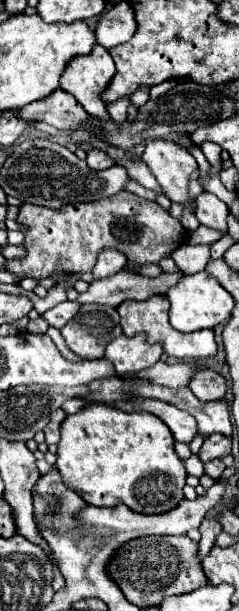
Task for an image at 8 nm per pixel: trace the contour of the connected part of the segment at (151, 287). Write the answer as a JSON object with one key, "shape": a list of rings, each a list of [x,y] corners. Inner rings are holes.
{"shape":[[[122,269],[106,279],[92,281],[88,291],[80,293],[78,301],[116,307],[118,303],[122,303],[126,299],[148,299],[156,293],[164,295],[182,277],[184,277],[184,273],[180,273],[180,271],[178,273],[162,273],[158,277],[144,277],[144,275],[136,275],[136,273]]]}

